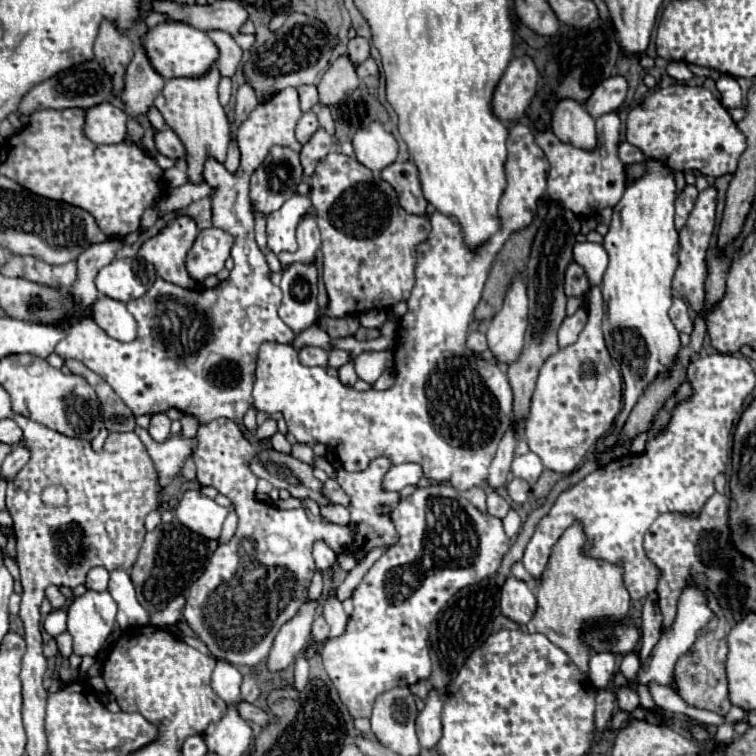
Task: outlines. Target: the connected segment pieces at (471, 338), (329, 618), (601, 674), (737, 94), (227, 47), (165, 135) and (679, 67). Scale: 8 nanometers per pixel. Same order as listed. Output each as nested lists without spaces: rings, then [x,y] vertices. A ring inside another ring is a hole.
[[[474,330],[474,332],[470,332],[470,334],[468,334],[468,340],[466,340],[466,346],[468,346],[468,348],[470,348],[472,352],[480,354],[480,352],[484,352],[484,350],[488,348],[488,344],[486,344],[486,336],[484,336],[482,332]]]
[[[332,590],[326,598],[326,604],[324,604],[324,618],[330,626],[330,638],[338,638],[344,634],[344,628],[346,628],[346,622],[348,622],[348,616],[342,608],[342,604],[336,600],[336,592]]]
[[[610,652],[592,654],[588,662],[588,678],[594,688],[604,688],[612,682],[612,676],[616,672],[616,658]]]
[[[722,76],[716,80],[716,88],[722,94],[722,104],[724,108],[742,108],[742,90],[732,76]]]
[[[210,30],[208,36],[216,42],[216,46],[220,48],[220,58],[218,58],[218,70],[222,76],[232,76],[242,60],[242,48],[236,44],[236,40],[222,30]]]
[[[170,128],[156,130],[154,144],[156,144],[156,150],[168,158],[184,158],[184,144]]]
[[[670,62],[668,64],[668,74],[680,82],[686,82],[692,78],[692,72],[688,70],[688,66],[684,62]]]

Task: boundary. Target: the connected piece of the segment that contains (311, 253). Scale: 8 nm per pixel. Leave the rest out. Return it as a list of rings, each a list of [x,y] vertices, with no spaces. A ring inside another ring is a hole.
[[[312,208],[310,214],[298,226],[298,250],[294,254],[290,254],[290,260],[302,262],[302,264],[312,264],[316,260],[316,252],[320,248],[320,242],[322,242],[320,230],[316,224],[314,208]]]

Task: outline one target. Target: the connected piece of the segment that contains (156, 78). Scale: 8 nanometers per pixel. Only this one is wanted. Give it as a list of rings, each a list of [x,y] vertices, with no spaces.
[[[140,46],[126,68],[124,92],[120,94],[120,98],[132,116],[146,114],[164,84],[166,80],[152,68],[144,48]]]

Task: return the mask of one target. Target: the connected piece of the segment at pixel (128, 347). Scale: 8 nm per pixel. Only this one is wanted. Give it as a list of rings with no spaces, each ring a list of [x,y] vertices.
[[[286,88],[278,92],[270,100],[258,104],[240,124],[238,172],[230,174],[212,158],[204,166],[206,182],[216,188],[212,194],[214,226],[236,236],[236,244],[232,246],[234,268],[224,282],[210,290],[190,290],[158,278],[142,298],[126,304],[128,312],[138,322],[138,336],[132,342],[118,342],[116,338],[106,336],[92,318],[84,316],[72,326],[70,334],[56,344],[54,352],[60,358],[80,360],[92,372],[100,374],[134,416],[166,412],[168,408],[192,414],[200,424],[224,416],[234,420],[250,440],[242,426],[242,416],[252,404],[258,348],[262,342],[292,344],[294,332],[278,316],[282,292],[280,286],[272,284],[272,270],[254,240],[254,214],[248,198],[248,182],[250,174],[264,162],[272,146],[290,146],[300,152],[302,146],[294,138],[300,116],[298,90]]]

